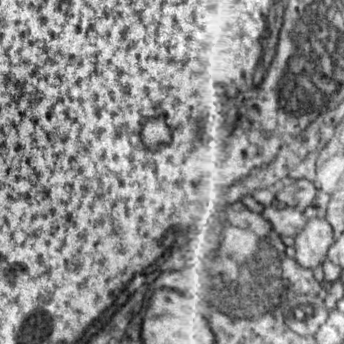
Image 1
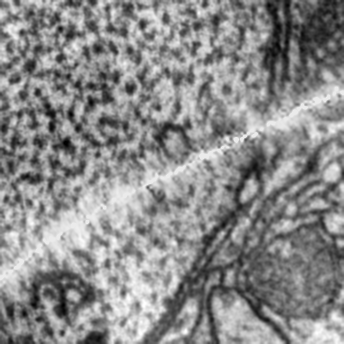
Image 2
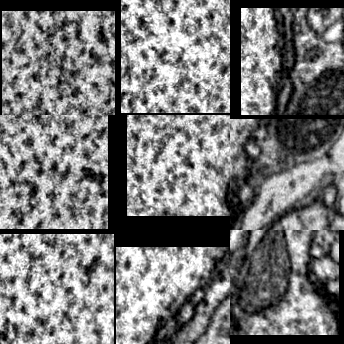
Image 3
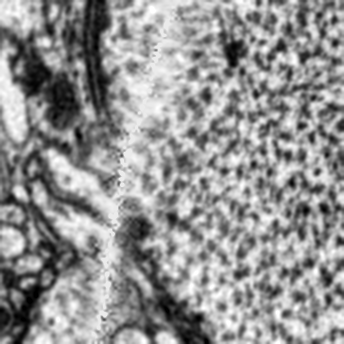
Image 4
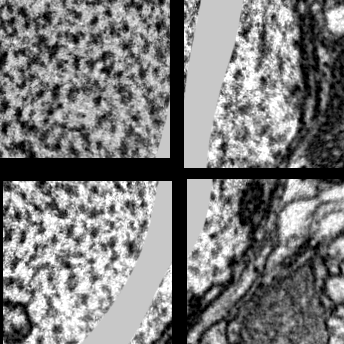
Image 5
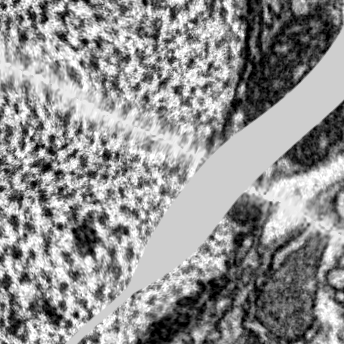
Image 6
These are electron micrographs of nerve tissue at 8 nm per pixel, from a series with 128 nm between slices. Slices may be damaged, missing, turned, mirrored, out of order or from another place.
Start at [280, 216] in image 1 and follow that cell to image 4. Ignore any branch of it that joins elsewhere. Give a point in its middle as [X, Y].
[30, 264]

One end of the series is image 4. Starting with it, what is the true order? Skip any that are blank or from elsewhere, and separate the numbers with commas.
4, 3, 6, 5, 2, 1

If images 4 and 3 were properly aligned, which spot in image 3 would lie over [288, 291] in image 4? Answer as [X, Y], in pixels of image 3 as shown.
[66, 278]

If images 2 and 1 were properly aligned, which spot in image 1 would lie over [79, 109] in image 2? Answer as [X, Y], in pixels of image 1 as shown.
[60, 93]

